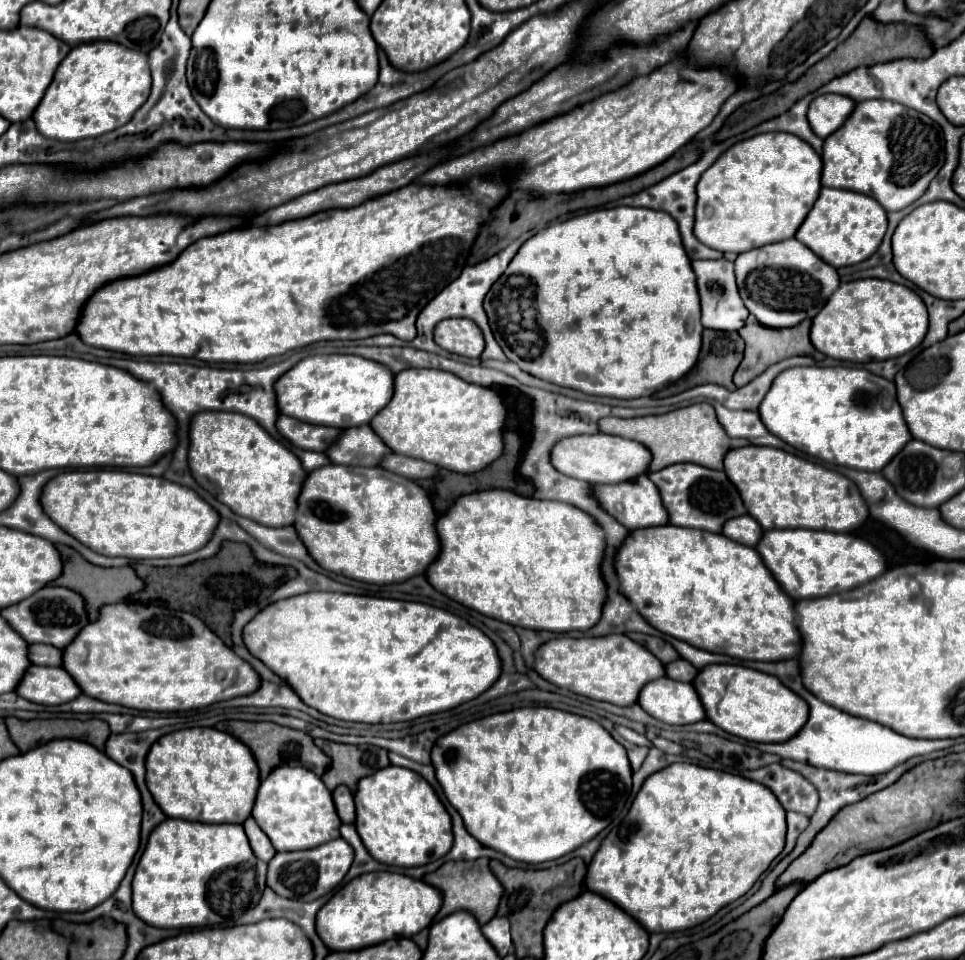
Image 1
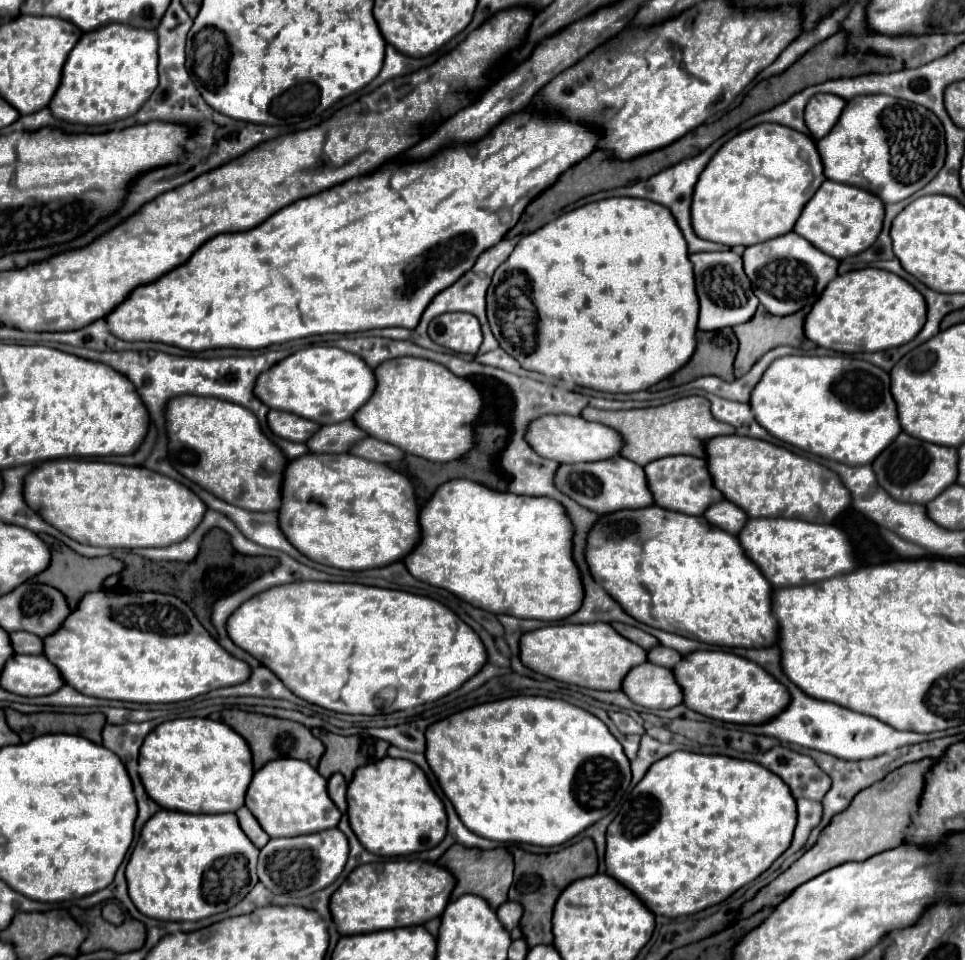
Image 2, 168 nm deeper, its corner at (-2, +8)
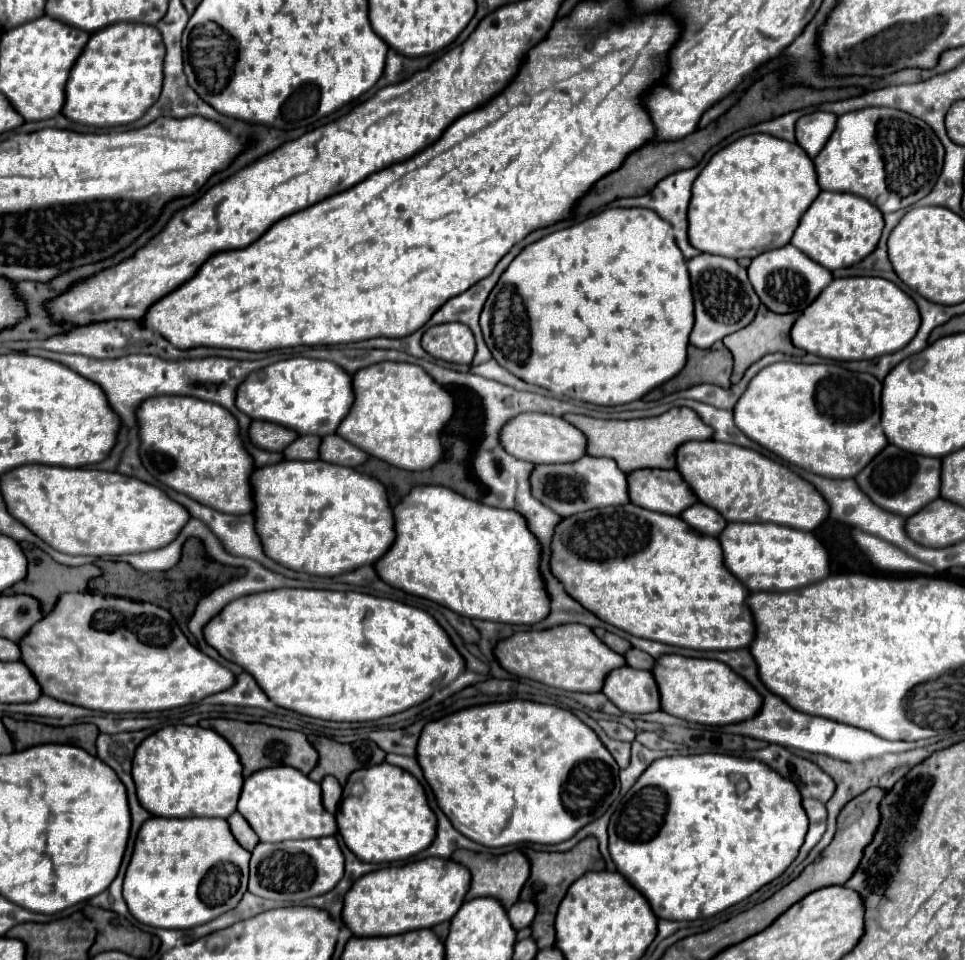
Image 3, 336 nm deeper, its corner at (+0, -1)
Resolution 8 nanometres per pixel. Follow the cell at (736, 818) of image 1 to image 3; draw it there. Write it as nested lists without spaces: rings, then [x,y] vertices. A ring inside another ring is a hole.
[[[718,753],[664,757],[652,761],[640,775],[630,789],[630,793],[634,793],[632,799],[636,801],[646,787],[660,791],[662,797],[648,801],[650,807],[626,805],[618,821],[610,823],[608,833],[610,855],[616,869],[642,891],[658,919],[692,921],[698,917],[712,917],[726,907],[740,903],[788,869],[808,831],[808,815],[802,807],[798,787],[762,761]],[[738,785],[748,787],[742,791]]]

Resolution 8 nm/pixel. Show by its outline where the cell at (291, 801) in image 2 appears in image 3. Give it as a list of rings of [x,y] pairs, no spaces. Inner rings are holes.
[[[286,765],[260,769],[244,779],[244,787],[238,799],[238,813],[250,823],[254,833],[264,843],[312,837],[318,839],[336,833],[334,815],[324,811],[320,803],[320,785]]]

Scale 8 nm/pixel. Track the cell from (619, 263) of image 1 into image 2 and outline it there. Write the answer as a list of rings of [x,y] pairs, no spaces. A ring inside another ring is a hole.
[[[606,198],[598,202],[590,202],[586,206],[580,206],[576,210],[570,210],[556,220],[548,222],[540,230],[524,236],[510,258],[494,272],[488,296],[488,322],[492,328],[494,338],[498,340],[500,348],[506,350],[510,356],[514,356],[522,368],[536,370],[544,376],[554,376],[560,380],[572,378],[578,386],[594,388],[600,392],[640,392],[646,390],[660,380],[672,376],[676,370],[680,370],[690,356],[696,350],[696,330],[698,330],[698,296],[694,288],[694,274],[692,274],[692,262],[688,260],[688,246],[686,240],[670,214],[670,210],[662,204],[640,200],[640,198]]]

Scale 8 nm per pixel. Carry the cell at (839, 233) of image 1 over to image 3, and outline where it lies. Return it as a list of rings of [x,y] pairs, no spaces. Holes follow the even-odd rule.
[[[822,191],[816,197],[816,201],[808,207],[808,211],[802,215],[800,225],[794,231],[790,243],[798,247],[804,255],[808,255],[812,261],[834,271],[840,269],[842,263],[852,265],[870,255],[878,245],[882,227],[884,227],[882,213],[864,197],[856,197],[852,193]]]

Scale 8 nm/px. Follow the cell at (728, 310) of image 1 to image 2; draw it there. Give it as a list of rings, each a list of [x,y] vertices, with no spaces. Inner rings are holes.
[[[700,252],[690,254],[690,260],[694,264],[694,276],[696,276],[696,292],[700,298],[700,330],[718,330],[724,326],[736,326],[742,322],[748,322],[758,306],[758,298],[752,292],[750,280],[746,278],[742,270],[742,258],[728,252]]]

